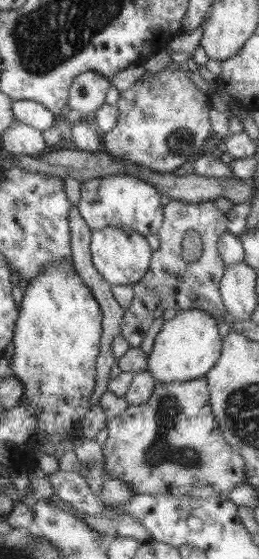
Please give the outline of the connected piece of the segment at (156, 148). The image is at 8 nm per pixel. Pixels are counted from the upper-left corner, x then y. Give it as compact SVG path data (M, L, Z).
M173 61L157 74L146 71L131 88L121 93L116 105L118 109L116 124L112 131L108 131L103 137L103 150L116 159L129 159L147 169L170 173L187 162L189 157L201 153L203 143L213 133L209 117L211 97L195 87L186 74L187 70L186 65L179 65Z

